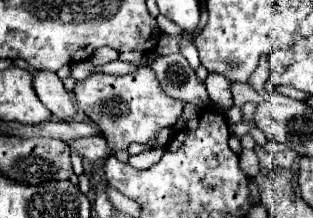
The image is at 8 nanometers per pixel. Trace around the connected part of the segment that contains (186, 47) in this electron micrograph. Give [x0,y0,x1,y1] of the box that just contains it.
[180,38,200,68]

